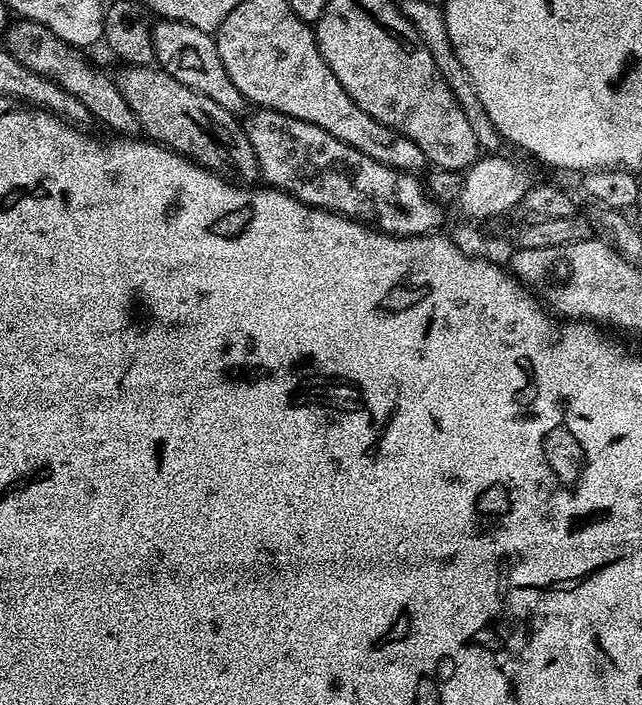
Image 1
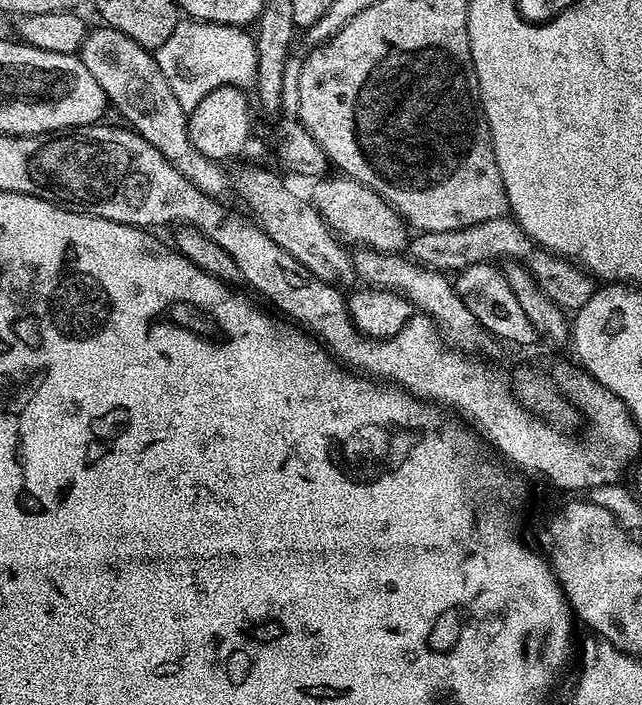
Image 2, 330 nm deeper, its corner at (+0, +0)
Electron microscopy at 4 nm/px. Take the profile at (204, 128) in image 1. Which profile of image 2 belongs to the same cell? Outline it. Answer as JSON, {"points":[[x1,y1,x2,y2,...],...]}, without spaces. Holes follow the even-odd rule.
{"points":[[244,164,241,168,231,169,230,184,233,189,237,188,240,191,241,198,252,207,265,234,274,242,278,242,278,246,294,254,294,258,298,258,298,262,302,262,318,278,337,286,357,283,356,267,352,265,352,252,337,239,320,216,319,210,313,208,305,197,303,200,302,197,295,196,284,185,283,180,275,176,270,169]]}

